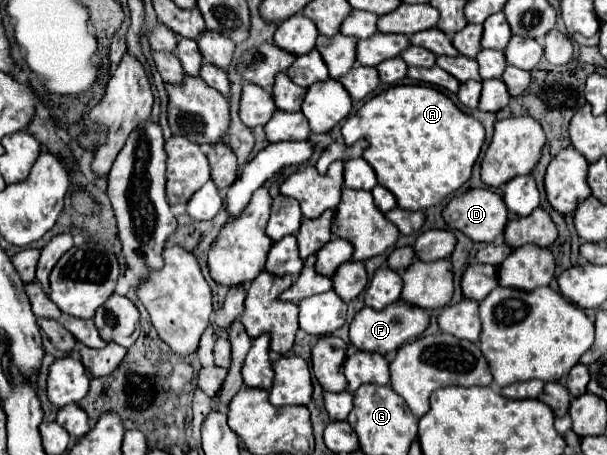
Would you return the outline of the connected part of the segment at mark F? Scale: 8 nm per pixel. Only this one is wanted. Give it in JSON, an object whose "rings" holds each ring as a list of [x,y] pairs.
{"rings":[[[398,300],[392,302],[390,306],[382,308],[382,310],[372,310],[368,306],[364,306],[352,320],[350,324],[350,342],[358,348],[358,350],[366,350],[366,352],[378,352],[378,354],[388,354],[398,350],[400,346],[404,346],[410,340],[416,340],[418,336],[422,336],[422,332],[428,328],[430,324],[430,314],[418,306],[412,306],[406,300]]]}

